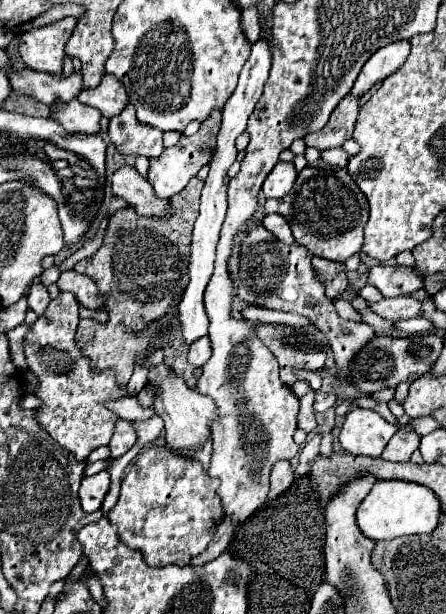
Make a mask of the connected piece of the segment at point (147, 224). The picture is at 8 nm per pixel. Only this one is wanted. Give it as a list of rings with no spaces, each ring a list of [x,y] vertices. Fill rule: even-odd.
[[[192,177],[190,183],[174,199],[170,199],[172,213],[168,217],[144,217],[136,213],[136,209],[130,205],[124,209],[118,209],[108,221],[102,247],[90,259],[82,259],[74,267],[78,273],[84,273],[94,279],[100,295],[106,295],[104,307],[100,311],[106,311],[110,315],[106,323],[98,323],[96,319],[80,319],[78,333],[76,333],[76,345],[92,361],[92,367],[116,369],[116,381],[120,381],[120,385],[128,383],[138,357],[152,355],[160,347],[164,349],[166,341],[174,333],[174,327],[178,325],[176,297],[182,295],[188,285],[192,227],[194,227],[196,213],[198,213],[202,183],[204,183],[202,179]]]

